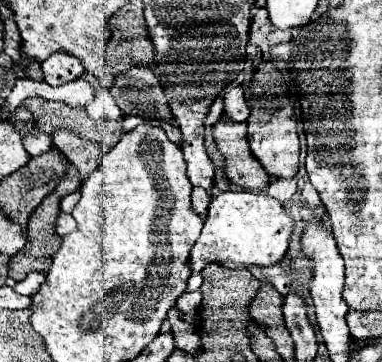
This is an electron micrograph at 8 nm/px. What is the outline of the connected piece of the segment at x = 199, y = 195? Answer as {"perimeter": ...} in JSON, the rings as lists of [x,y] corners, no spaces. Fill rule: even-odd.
{"perimeter":[[[194,187],[194,191],[192,191],[194,211],[196,211],[198,215],[204,215],[206,209],[208,209],[208,203],[210,203],[210,195],[208,195],[202,187]]]}

